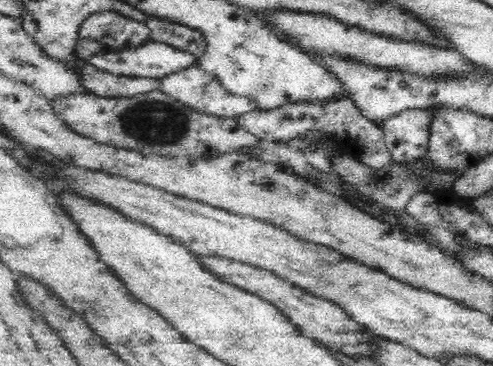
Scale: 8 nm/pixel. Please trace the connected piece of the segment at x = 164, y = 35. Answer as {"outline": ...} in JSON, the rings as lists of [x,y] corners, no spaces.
{"outline":[[[149,16],[145,24],[150,29],[150,38],[156,42],[171,45],[198,57],[205,52],[207,42],[199,30],[168,18],[154,16]]]}

